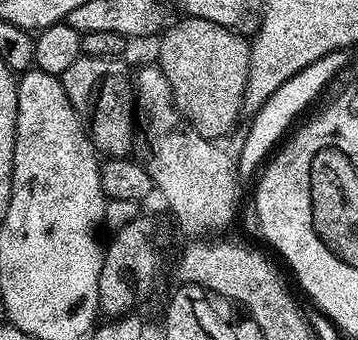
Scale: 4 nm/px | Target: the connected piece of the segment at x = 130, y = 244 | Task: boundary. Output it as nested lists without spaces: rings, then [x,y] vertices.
[[[139,216],[123,227],[115,229],[114,239],[105,243],[98,285],[98,308],[107,319],[120,318],[131,313],[134,302],[142,302],[154,286],[158,274],[158,242],[154,237],[158,226],[150,218]]]

